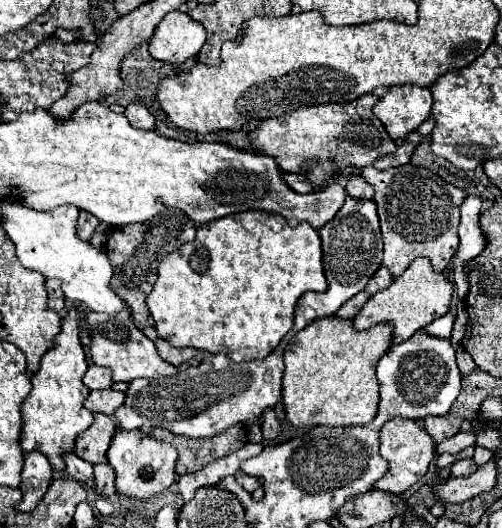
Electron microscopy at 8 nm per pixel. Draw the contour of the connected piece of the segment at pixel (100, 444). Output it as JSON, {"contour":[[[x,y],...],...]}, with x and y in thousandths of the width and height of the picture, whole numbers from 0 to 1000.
{"contour":[[[189,786],[189,801],[153,828],[149,858],[173,877],[213,877],[213,850],[229,816],[229,797],[217,786]]]}

